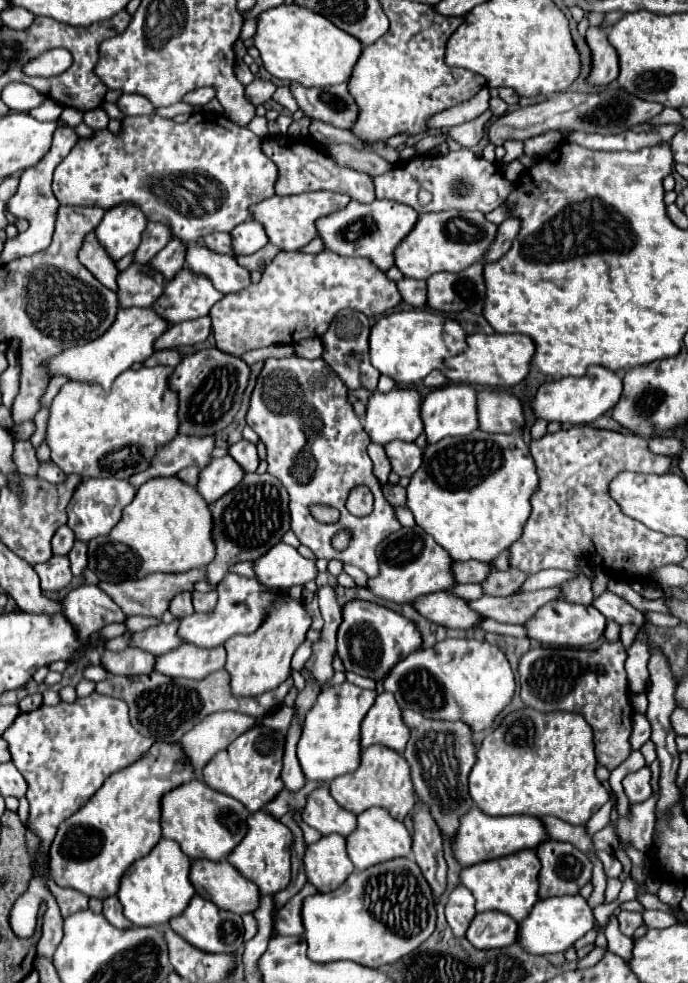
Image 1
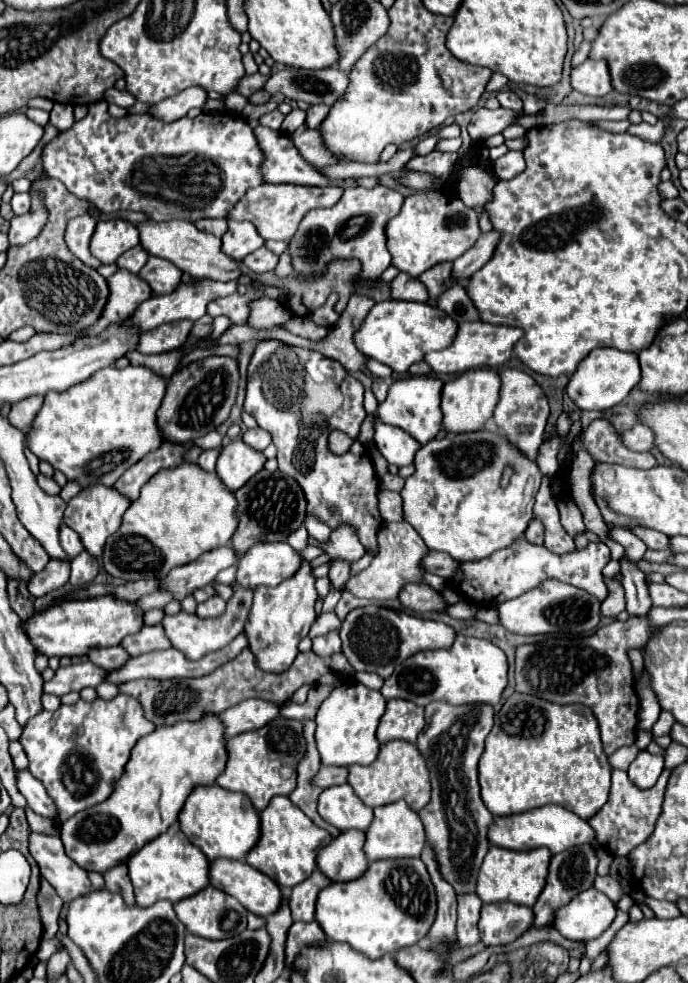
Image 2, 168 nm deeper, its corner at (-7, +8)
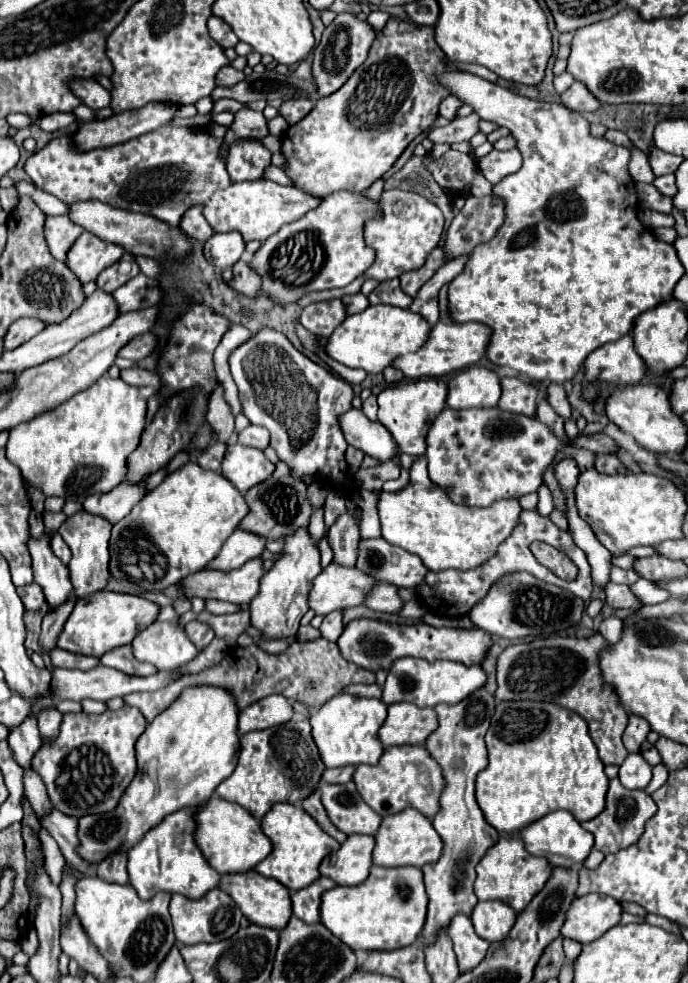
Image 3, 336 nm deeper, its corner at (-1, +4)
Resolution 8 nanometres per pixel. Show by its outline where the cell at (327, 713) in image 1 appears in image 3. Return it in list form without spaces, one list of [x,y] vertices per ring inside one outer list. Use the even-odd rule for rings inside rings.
[[[339,693],[323,703],[311,715],[313,739],[319,749],[319,755],[327,767],[343,767],[343,765],[377,765],[383,745],[377,737],[377,731],[387,717],[387,707],[379,699],[369,697],[353,697],[347,693]]]

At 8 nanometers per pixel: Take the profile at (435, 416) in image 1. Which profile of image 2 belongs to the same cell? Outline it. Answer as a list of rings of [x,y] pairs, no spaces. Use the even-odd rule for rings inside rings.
[[[473,369],[457,375],[455,379],[443,385],[441,409],[443,409],[443,429],[449,433],[463,433],[463,431],[477,431],[481,429],[493,415],[493,409],[499,401],[501,377],[495,369]]]

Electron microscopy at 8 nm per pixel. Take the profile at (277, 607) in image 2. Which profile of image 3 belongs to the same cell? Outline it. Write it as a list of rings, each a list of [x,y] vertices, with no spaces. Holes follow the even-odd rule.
[[[297,529],[291,539],[285,539],[285,555],[277,559],[277,563],[263,575],[261,581],[261,591],[259,595],[251,601],[249,611],[251,611],[251,625],[261,631],[261,641],[277,641],[285,637],[293,637],[299,627],[299,619],[309,611],[307,597],[311,591],[311,581],[317,577],[321,571],[319,567],[319,549],[307,535],[307,529]],[[289,607],[297,607],[297,617],[293,617],[293,623],[287,617]]]

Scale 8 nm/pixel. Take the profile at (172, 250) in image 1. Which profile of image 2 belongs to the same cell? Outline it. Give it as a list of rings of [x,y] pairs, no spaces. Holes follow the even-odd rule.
[[[149,257],[139,277],[151,287],[151,295],[171,293],[181,283],[181,271],[173,263],[159,257]]]

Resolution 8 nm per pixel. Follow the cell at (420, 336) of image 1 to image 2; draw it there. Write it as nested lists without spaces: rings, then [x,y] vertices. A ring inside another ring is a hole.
[[[381,301],[369,311],[361,329],[353,335],[353,343],[363,355],[377,359],[395,373],[405,373],[409,365],[421,361],[425,353],[445,349],[455,339],[455,333],[457,323],[437,307],[415,301]]]

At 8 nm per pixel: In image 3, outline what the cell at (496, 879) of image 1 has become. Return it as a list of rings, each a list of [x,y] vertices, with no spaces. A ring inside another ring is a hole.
[[[503,837],[485,853],[481,863],[477,865],[475,895],[479,901],[501,899],[519,913],[543,889],[549,875],[551,875],[549,861],[545,861],[543,857],[535,857],[535,855],[527,853],[519,837]]]

